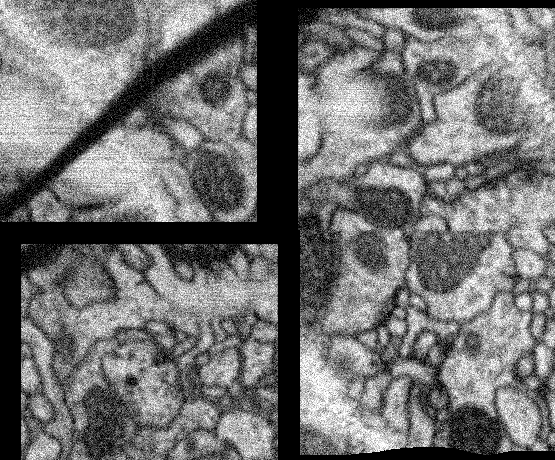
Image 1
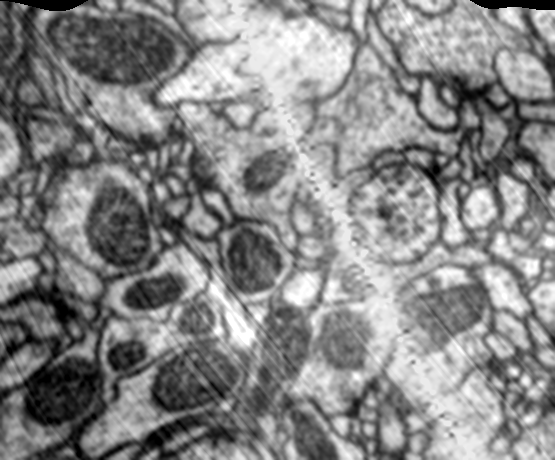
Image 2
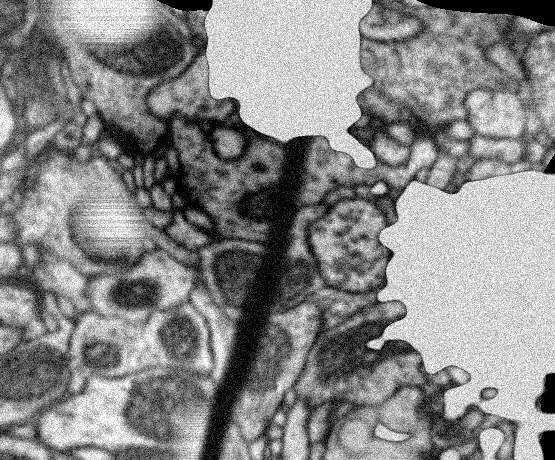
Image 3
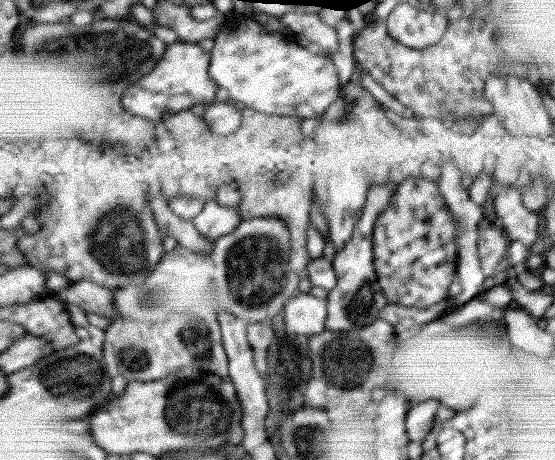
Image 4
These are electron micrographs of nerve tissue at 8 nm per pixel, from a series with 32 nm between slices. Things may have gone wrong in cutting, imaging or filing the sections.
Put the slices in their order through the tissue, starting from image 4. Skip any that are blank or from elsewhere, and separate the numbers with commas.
4, 3, 2, 1

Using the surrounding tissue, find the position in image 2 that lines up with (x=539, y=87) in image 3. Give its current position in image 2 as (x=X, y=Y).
(x=552, y=41)

